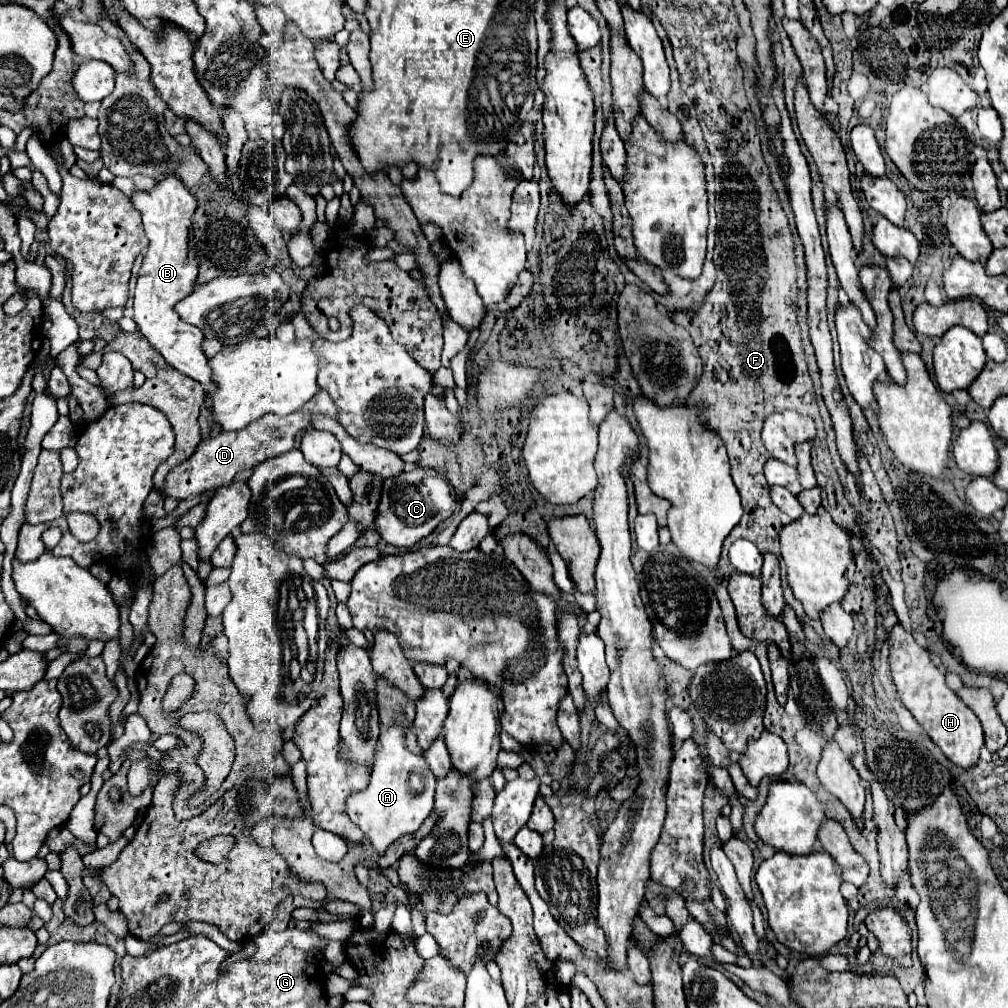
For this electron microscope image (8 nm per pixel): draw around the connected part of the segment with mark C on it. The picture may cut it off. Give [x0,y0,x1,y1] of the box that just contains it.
[377,467,455,547]

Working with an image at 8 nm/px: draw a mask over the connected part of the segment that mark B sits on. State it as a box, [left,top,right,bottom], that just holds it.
[131,175,213,385]

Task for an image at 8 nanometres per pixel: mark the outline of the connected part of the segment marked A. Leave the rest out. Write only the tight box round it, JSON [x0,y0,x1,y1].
[347,713,435,853]

